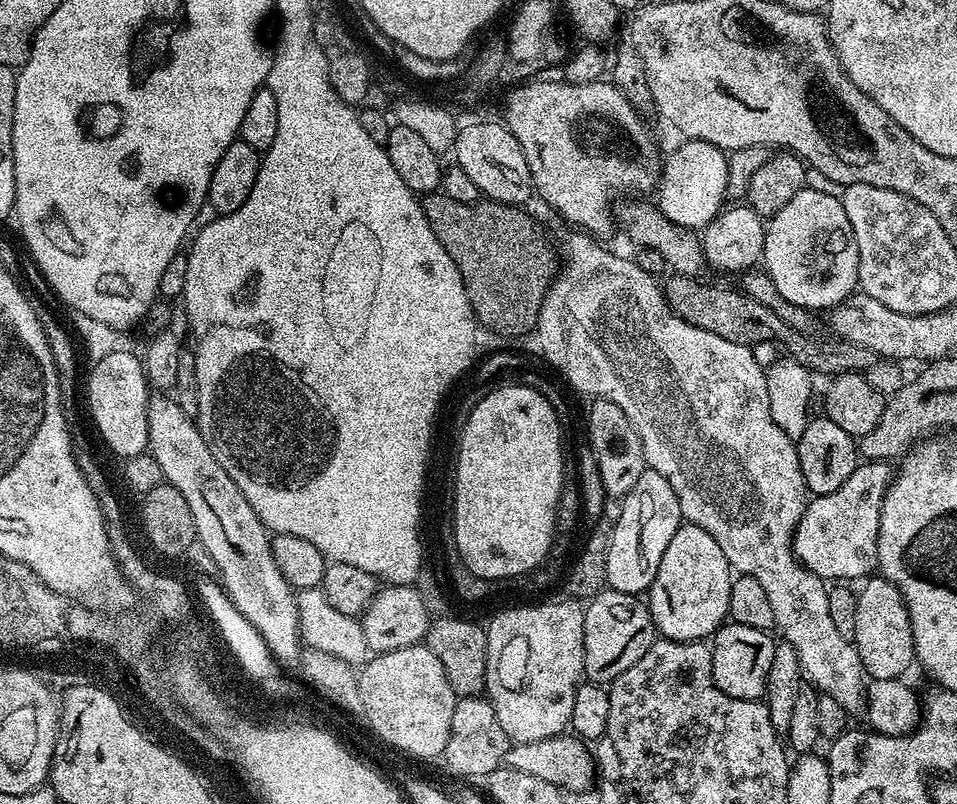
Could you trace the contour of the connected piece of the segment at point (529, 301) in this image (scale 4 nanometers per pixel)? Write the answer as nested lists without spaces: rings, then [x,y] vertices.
[[[442,190],[427,193],[422,203],[434,236],[462,274],[477,323],[510,336],[531,333],[536,327],[545,295],[558,271],[558,256],[545,232],[537,230],[533,220],[524,212],[525,209],[513,204],[498,203],[487,198],[481,198],[473,204],[457,202]]]

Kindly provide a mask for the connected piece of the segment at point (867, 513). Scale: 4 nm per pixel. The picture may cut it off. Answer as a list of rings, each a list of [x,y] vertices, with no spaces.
[[[860,462],[857,463],[854,474],[850,474],[850,478],[846,478],[846,482],[838,486],[838,490],[809,499],[796,527],[796,533],[792,536],[792,552],[799,558],[800,564],[806,566],[806,570],[810,570],[825,582],[860,582],[877,571],[878,522],[882,514],[884,492],[891,484],[893,475],[894,468],[891,463]]]

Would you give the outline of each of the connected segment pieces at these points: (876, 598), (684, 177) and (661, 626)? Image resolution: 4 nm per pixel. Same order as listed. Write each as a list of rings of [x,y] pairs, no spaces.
[[[876,574],[859,585],[855,631],[852,643],[858,650],[865,673],[872,680],[899,680],[916,659],[914,634],[910,626],[910,614],[904,605],[902,594],[894,585]]]
[[[685,139],[662,164],[658,207],[670,222],[683,228],[703,230],[726,204],[728,193],[728,156],[725,149],[710,142]]]
[[[681,523],[679,530],[670,538],[670,546],[666,546],[666,554],[662,554],[662,562],[658,562],[658,574],[654,574],[654,582],[646,593],[646,603],[657,633],[665,640],[694,640],[704,642],[729,619],[730,586],[734,579],[732,567],[726,562],[726,554],[722,554],[718,542],[702,526]]]

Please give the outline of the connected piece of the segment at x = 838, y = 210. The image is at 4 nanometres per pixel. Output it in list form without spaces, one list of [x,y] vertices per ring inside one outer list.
[[[806,186],[794,194],[794,198],[767,221],[762,268],[786,302],[827,310],[857,291],[860,283],[858,242],[854,242],[854,230],[850,230],[843,199],[812,187]]]

